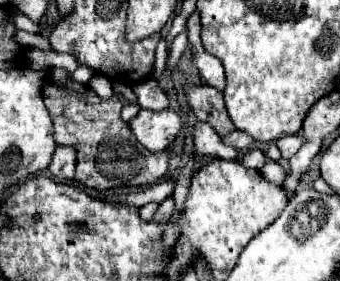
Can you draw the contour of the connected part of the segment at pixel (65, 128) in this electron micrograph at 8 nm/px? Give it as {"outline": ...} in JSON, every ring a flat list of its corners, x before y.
{"outline":[[56,69,56,73,48,73,48,77,44,79,44,103,46,109,52,117,54,123,54,141,60,147,74,147,76,149,76,181,82,183,88,189,96,189,96,191,106,191,112,187,120,187,120,185,152,185,158,183,168,169,168,151,160,151,160,153,150,153,148,149,144,149,136,137,132,135,132,131,128,129,128,123,124,123,120,119,120,109,122,109,122,101,118,97,112,99,100,99,96,93,92,91,84,91,84,93,76,93,74,91,74,83,68,79,68,71,66,69]]}

